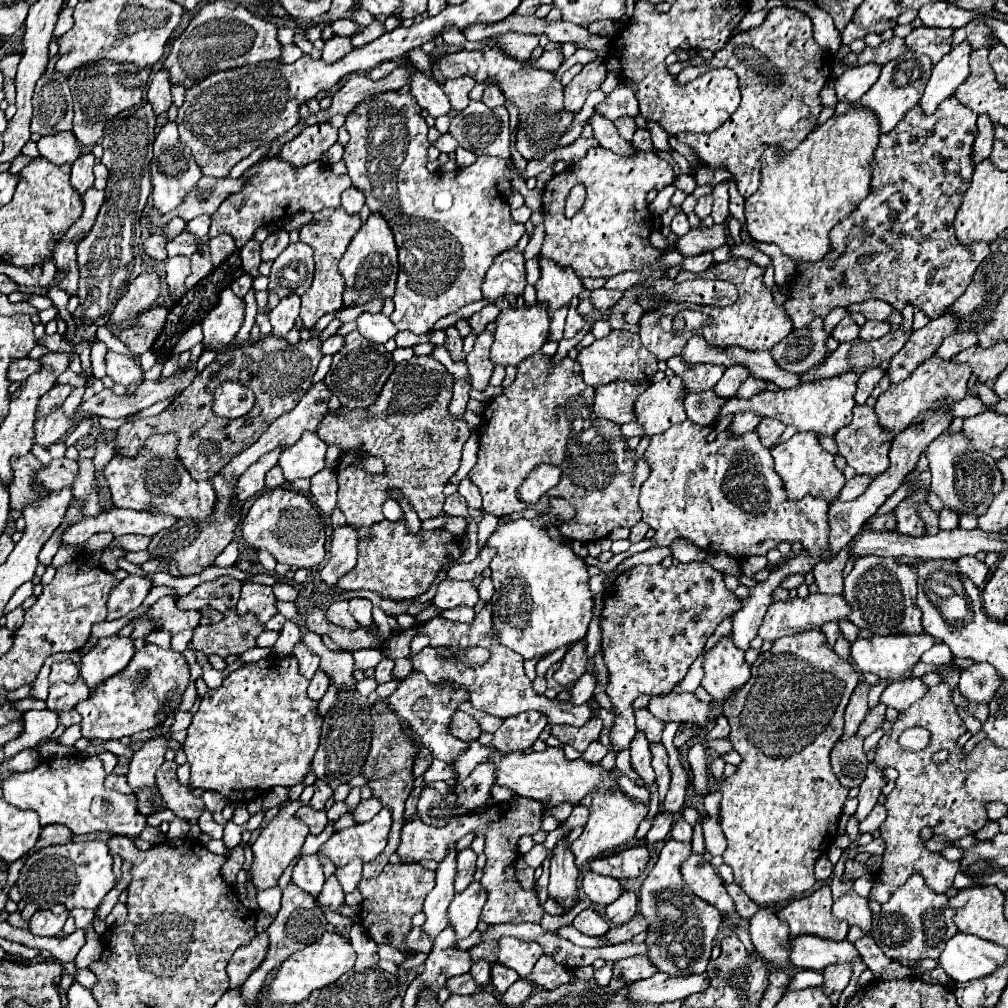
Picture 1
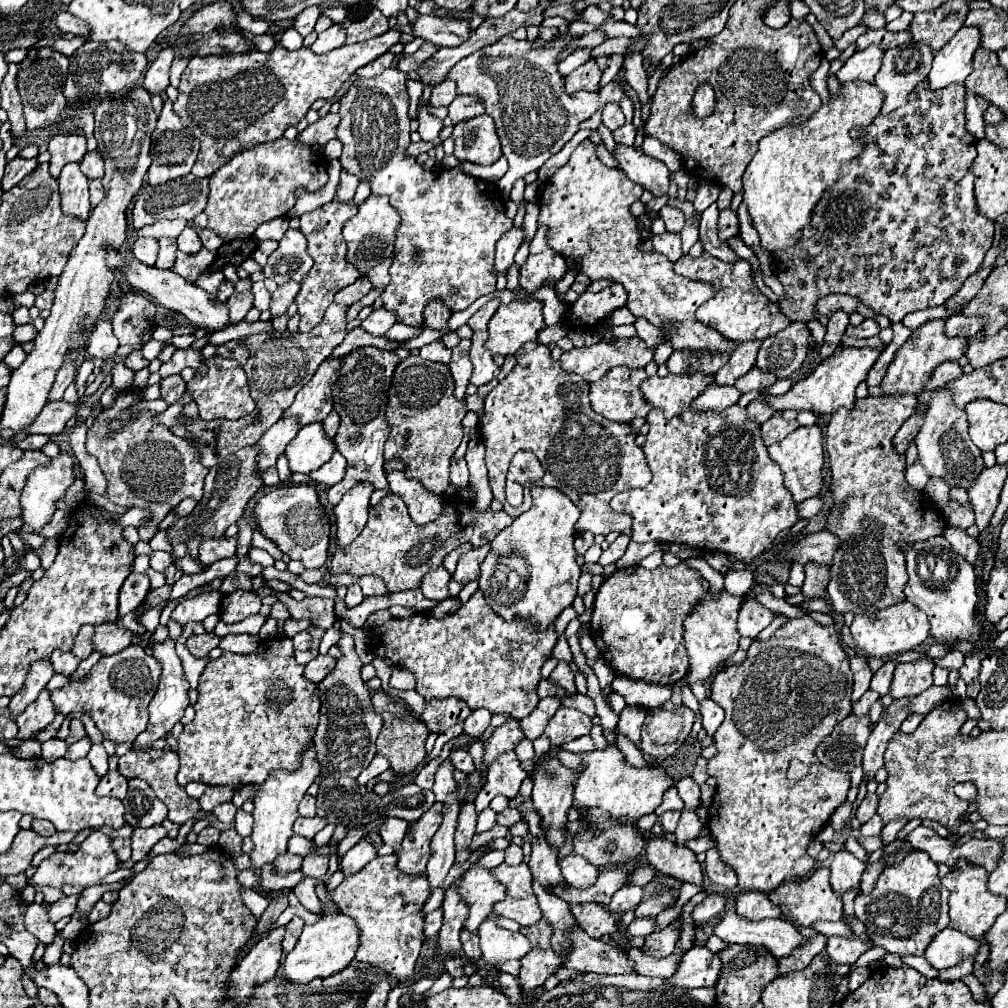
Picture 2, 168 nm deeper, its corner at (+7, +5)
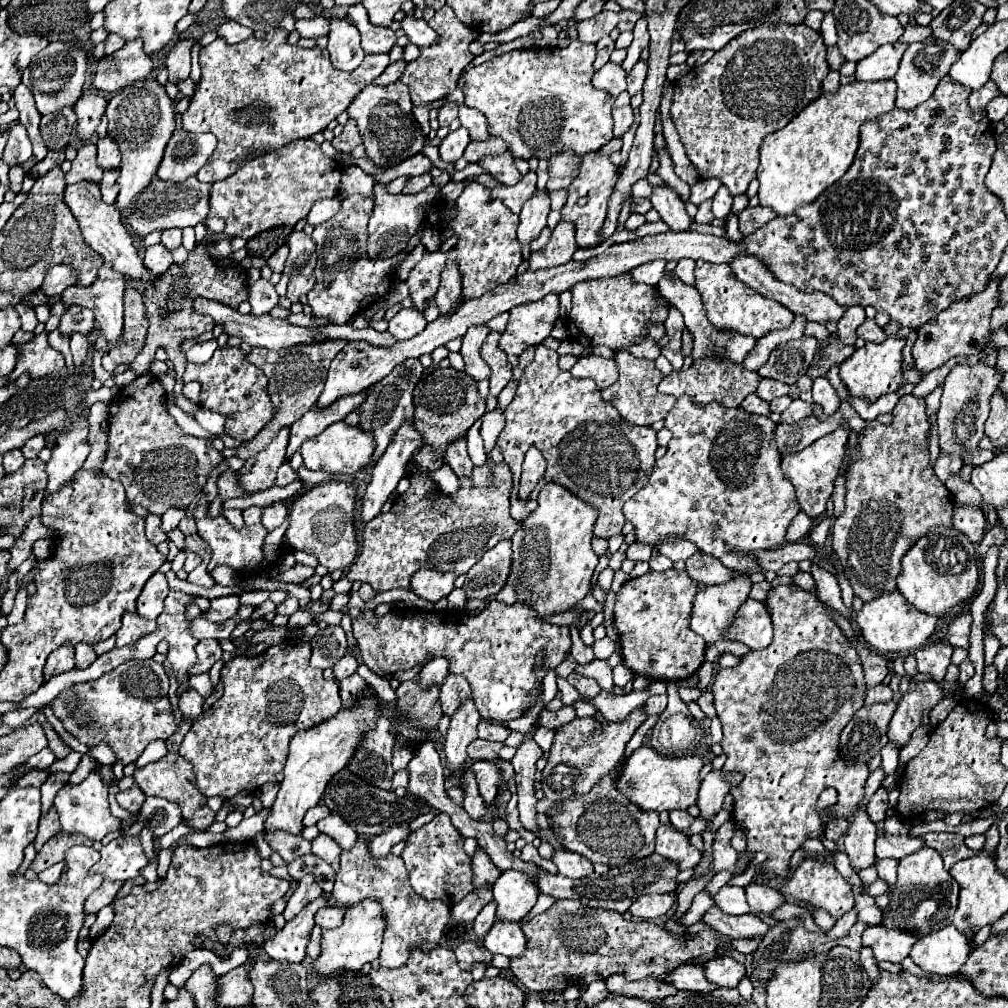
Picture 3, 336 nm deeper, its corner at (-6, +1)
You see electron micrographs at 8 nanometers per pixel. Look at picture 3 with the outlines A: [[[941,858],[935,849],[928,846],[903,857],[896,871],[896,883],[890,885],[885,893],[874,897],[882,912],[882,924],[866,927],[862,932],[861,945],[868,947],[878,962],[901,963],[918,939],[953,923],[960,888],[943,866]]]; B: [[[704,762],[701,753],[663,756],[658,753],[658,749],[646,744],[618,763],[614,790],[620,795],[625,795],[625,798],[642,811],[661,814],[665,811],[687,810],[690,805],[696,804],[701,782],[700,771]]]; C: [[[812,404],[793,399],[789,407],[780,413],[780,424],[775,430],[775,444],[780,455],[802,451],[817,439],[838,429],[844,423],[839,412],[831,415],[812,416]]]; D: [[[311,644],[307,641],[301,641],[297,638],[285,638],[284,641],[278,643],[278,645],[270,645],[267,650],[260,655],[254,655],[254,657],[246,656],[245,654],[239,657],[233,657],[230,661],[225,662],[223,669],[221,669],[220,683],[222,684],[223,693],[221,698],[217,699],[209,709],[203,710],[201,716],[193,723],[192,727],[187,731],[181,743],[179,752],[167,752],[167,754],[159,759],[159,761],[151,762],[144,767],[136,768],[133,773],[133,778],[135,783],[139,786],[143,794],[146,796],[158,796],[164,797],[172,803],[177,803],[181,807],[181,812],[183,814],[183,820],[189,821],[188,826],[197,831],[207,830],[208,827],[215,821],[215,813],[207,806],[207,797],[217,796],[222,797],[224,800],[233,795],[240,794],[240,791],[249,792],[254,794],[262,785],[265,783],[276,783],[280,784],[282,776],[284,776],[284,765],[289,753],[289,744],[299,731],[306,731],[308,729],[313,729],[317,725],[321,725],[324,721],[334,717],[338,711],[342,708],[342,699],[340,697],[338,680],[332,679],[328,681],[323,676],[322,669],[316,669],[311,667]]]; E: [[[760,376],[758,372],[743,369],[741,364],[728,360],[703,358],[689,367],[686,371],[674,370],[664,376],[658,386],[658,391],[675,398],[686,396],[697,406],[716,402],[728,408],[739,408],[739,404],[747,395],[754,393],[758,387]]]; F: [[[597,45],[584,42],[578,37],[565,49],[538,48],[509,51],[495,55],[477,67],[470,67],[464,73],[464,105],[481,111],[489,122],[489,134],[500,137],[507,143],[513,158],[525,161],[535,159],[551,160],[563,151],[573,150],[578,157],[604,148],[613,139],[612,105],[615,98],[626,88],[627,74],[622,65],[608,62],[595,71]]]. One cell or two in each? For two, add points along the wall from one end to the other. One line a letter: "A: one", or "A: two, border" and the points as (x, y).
A: two, border (881, 924), (886, 928), (905, 930), (917, 939)
B: one
C: two, border (811, 416), (804, 416), (792, 423), (780, 424)
D: two, border (178, 753), (192, 765), (193, 782), (196, 788), (207, 796)
E: one
F: two, border (595, 71), (590, 78), (590, 83), (595, 88), (606, 90), (614, 98)

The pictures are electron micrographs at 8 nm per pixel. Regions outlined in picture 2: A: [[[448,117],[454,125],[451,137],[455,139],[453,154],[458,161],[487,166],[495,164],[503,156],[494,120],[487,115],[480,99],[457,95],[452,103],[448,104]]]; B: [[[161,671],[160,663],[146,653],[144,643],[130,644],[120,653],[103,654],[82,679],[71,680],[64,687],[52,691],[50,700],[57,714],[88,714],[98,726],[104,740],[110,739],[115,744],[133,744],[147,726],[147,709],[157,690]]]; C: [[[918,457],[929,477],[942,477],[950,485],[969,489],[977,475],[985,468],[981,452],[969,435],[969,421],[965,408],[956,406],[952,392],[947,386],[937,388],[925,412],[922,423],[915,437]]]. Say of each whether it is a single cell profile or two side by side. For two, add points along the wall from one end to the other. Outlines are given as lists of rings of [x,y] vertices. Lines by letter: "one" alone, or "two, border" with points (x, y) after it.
A: two, border (485, 112), (469, 119), (454, 125)
B: one
C: one

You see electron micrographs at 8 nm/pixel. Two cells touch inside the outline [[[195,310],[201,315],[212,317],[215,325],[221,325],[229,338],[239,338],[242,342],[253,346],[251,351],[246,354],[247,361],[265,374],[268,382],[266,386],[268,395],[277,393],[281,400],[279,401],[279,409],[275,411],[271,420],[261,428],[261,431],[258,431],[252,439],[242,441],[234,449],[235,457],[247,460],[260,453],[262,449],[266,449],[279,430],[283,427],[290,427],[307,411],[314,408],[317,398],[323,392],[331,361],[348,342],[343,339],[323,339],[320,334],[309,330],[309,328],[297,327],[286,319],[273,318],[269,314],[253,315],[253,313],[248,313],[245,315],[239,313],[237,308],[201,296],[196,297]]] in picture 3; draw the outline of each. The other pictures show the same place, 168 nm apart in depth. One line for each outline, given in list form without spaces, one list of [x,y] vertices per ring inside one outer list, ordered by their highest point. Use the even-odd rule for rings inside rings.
[[[201,296],[196,297],[195,310],[201,315],[212,317],[213,321],[215,321],[215,325],[221,325],[223,331],[229,336],[229,338],[239,338],[239,340],[246,344],[248,343],[250,346],[279,350],[323,340],[320,334],[309,330],[309,328],[306,329],[305,327],[292,325],[286,319],[273,318],[269,314],[253,315],[253,313],[248,313],[245,315],[239,313],[237,308],[229,307],[229,305],[225,305],[225,303],[219,303],[219,301],[213,301]]]
[[[343,339],[326,340],[313,342],[311,344],[301,344],[288,349],[270,350],[266,347],[253,346],[251,351],[246,354],[246,359],[255,367],[261,369],[267,379],[266,391],[268,395],[277,393],[279,395],[279,409],[275,411],[271,420],[268,421],[261,431],[252,439],[242,441],[235,448],[235,457],[247,460],[253,455],[260,453],[262,449],[266,449],[283,427],[290,427],[305,415],[307,411],[314,408],[317,398],[323,392],[325,380],[328,377],[328,369],[331,361],[336,357],[337,353],[347,345],[347,341]]]

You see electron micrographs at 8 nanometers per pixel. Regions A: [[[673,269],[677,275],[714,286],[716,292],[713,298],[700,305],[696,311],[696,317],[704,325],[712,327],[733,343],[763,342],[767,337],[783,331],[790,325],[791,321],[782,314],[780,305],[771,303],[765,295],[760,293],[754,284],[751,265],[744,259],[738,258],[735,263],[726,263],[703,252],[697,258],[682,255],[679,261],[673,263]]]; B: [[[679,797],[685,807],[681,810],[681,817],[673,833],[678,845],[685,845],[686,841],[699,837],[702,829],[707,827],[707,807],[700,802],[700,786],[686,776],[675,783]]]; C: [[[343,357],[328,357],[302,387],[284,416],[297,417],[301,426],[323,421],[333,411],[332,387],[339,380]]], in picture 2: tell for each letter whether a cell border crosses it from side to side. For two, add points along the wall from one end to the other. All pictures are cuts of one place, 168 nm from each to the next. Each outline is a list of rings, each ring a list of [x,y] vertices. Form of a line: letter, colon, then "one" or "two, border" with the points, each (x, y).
A: one
B: two, border (685, 808), (692, 809), (700, 818), (706, 820)
C: one

